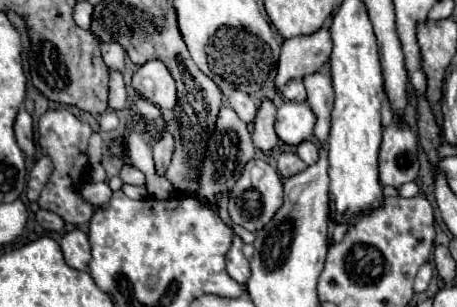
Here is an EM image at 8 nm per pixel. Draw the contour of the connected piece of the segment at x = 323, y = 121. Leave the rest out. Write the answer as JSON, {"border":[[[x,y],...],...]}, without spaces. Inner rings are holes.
{"border":[[[315,73],[303,79],[307,87],[307,105],[317,117],[315,123],[315,139],[325,145],[329,137],[329,123],[331,123],[331,109],[333,109],[333,87],[331,87],[331,77],[323,73]]]}

